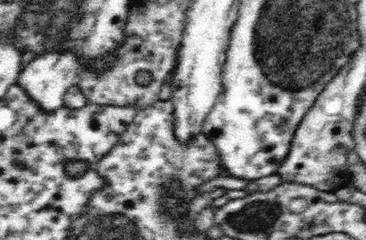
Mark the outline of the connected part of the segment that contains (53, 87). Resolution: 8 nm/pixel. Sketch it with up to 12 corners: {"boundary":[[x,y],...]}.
{"boundary":[[71,50],[35,56],[17,84],[45,111],[64,105],[77,86]]}

